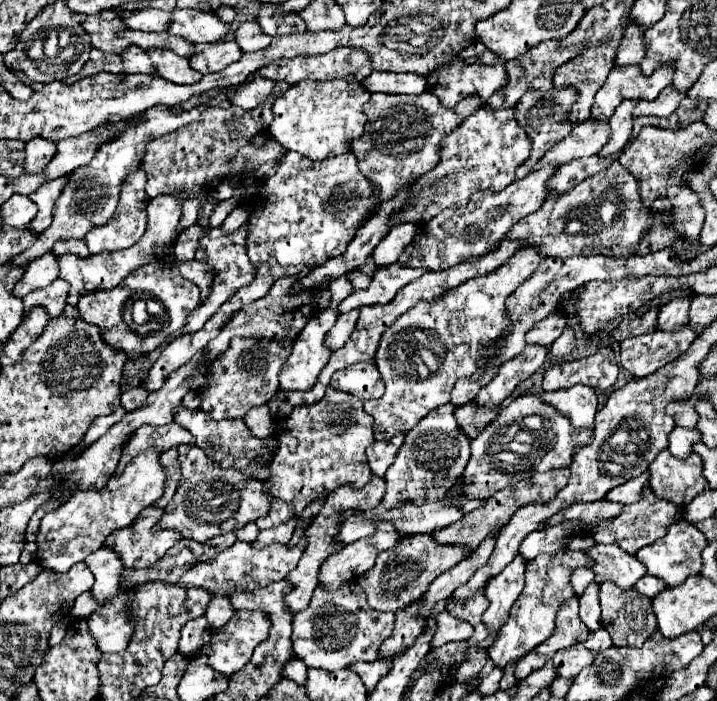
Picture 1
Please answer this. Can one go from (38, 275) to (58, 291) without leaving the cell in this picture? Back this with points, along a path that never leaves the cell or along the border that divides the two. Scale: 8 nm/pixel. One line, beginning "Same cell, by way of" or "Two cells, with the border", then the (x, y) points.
Two cells, with the border (22, 298), (32, 293), (32, 291), (37, 291), (38, 289), (43, 289), (44, 287), (47, 287), (50, 283), (53, 283), (58, 278)

